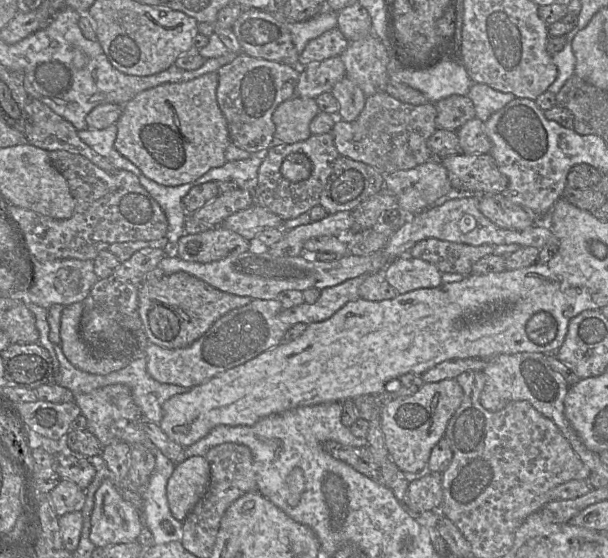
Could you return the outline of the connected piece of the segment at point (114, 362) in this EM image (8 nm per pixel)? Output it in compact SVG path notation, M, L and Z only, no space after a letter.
M83 303L63 307L60 324L60 346L65 357L76 368L92 374L106 375L127 366L132 356L106 357L95 353L80 335Z

